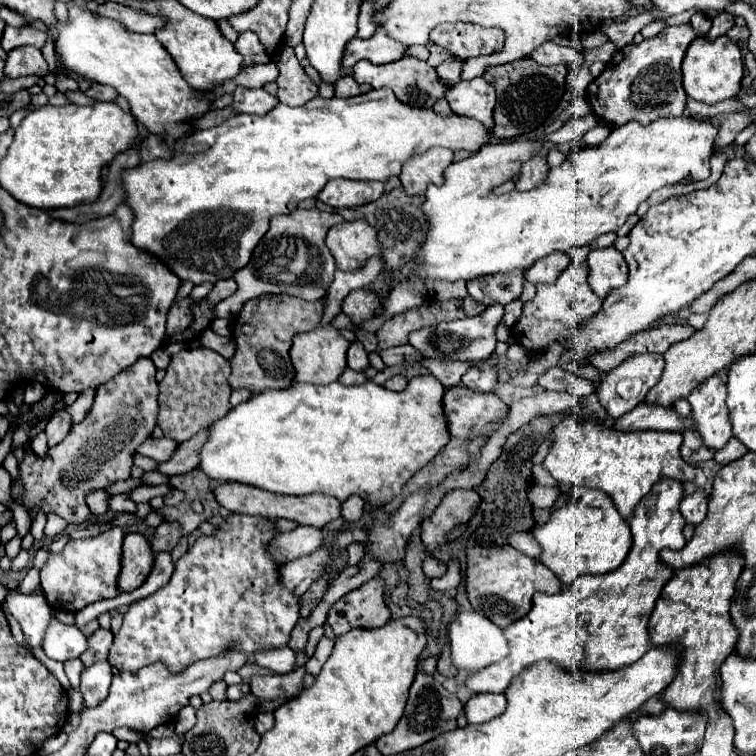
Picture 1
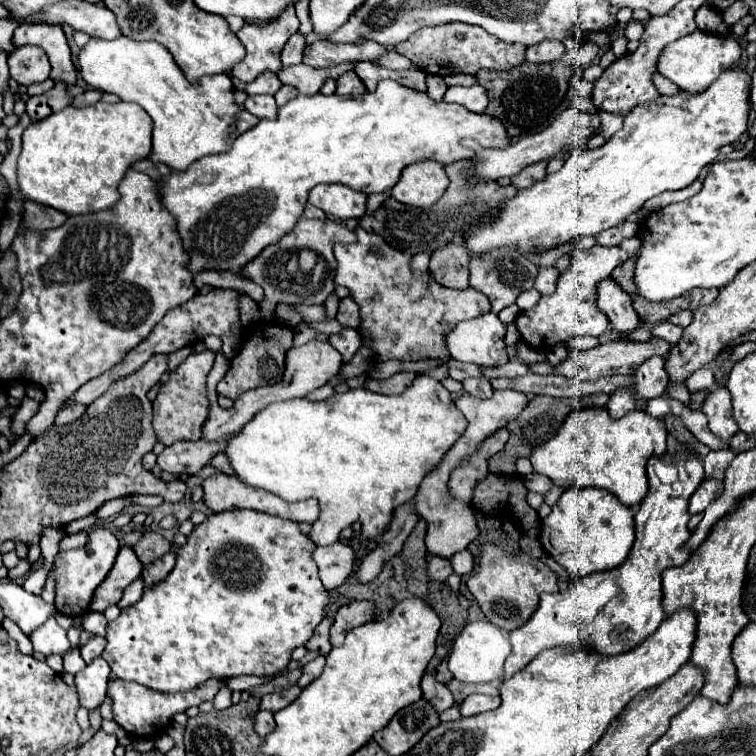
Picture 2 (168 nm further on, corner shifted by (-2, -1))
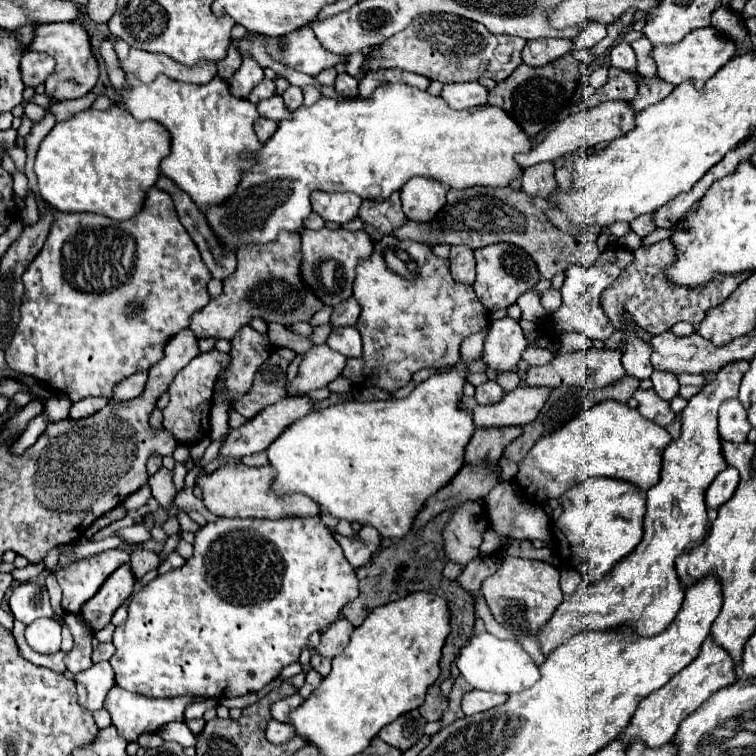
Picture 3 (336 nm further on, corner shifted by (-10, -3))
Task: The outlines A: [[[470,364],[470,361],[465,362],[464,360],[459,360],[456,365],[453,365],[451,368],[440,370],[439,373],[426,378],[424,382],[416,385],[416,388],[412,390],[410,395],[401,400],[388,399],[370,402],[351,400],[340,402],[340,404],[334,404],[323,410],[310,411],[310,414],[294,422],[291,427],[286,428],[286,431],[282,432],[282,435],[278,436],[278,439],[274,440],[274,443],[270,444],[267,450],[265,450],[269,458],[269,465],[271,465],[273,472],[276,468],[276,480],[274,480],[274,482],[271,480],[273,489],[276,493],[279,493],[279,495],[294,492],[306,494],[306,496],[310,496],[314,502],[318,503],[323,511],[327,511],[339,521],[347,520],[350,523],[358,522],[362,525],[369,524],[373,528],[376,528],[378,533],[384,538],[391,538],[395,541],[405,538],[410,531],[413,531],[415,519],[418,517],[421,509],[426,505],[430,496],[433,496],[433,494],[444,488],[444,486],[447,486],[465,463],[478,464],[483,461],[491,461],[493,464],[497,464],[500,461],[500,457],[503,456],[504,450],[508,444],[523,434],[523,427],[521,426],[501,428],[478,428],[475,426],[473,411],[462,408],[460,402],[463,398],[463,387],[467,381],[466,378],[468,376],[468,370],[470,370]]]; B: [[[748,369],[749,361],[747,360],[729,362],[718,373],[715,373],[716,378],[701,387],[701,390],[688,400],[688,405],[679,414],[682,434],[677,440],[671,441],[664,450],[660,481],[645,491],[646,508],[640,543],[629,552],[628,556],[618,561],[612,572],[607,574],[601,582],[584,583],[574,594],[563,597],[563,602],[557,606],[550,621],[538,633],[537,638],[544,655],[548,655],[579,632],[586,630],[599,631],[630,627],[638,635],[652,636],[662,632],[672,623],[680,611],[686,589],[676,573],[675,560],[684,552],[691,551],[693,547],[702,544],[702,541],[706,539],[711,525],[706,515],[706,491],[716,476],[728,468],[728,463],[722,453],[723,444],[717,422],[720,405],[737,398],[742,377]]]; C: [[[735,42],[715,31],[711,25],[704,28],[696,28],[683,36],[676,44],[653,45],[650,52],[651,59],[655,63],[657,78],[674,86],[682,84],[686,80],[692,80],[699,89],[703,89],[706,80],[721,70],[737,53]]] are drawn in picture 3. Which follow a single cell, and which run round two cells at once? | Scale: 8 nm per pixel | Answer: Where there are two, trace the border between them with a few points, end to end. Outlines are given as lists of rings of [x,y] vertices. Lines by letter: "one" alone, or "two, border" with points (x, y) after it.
A: two, border (477, 427), (472, 432), (464, 448), (465, 462)
B: one
C: one

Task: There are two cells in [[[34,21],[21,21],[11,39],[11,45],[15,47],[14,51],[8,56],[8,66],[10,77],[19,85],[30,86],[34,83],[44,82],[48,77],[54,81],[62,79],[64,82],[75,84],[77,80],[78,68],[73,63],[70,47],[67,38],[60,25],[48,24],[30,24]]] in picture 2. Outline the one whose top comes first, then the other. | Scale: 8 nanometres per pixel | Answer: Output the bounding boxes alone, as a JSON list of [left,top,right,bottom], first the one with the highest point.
[[11,21,78,84],[8,45,51,86]]

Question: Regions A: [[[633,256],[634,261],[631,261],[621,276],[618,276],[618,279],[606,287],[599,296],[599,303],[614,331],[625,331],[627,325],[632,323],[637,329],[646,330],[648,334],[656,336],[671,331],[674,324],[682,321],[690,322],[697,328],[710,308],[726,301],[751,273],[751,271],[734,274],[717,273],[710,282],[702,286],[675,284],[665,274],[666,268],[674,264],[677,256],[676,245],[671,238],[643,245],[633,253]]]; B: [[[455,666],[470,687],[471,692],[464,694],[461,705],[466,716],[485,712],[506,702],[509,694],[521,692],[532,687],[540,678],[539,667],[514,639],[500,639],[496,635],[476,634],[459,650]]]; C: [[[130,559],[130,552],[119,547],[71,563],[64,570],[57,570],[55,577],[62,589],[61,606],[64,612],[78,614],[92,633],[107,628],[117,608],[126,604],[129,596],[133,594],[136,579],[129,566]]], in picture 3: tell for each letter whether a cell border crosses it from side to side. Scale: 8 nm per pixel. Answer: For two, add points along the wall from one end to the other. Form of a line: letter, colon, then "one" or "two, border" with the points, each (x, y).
A: one
B: two, border (474, 689), (500, 692), (507, 695)
C: two, border (128, 564), (124, 563), (118, 567), (82, 605), (78, 614)

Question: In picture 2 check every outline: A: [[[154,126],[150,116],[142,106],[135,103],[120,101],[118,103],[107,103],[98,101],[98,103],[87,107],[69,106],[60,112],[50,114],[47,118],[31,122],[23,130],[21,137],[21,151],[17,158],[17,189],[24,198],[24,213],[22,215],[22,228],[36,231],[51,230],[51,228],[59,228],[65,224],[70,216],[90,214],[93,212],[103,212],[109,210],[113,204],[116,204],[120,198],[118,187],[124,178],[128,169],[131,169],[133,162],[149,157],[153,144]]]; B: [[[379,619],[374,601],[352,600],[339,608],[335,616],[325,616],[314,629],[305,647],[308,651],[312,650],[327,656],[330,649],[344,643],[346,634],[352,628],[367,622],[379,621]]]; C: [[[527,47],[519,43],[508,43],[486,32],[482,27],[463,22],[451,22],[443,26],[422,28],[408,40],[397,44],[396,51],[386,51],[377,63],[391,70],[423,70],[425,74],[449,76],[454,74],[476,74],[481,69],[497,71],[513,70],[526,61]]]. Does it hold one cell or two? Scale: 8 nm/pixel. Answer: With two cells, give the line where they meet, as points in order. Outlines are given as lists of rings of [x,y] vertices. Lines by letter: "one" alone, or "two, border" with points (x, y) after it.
A: two, border (24, 201), (30, 200), (41, 205), (59, 209), (68, 216)
B: two, border (334, 616), (329, 628), (329, 642), (333, 646)
C: two, border (396, 52), (407, 57), (418, 68)

